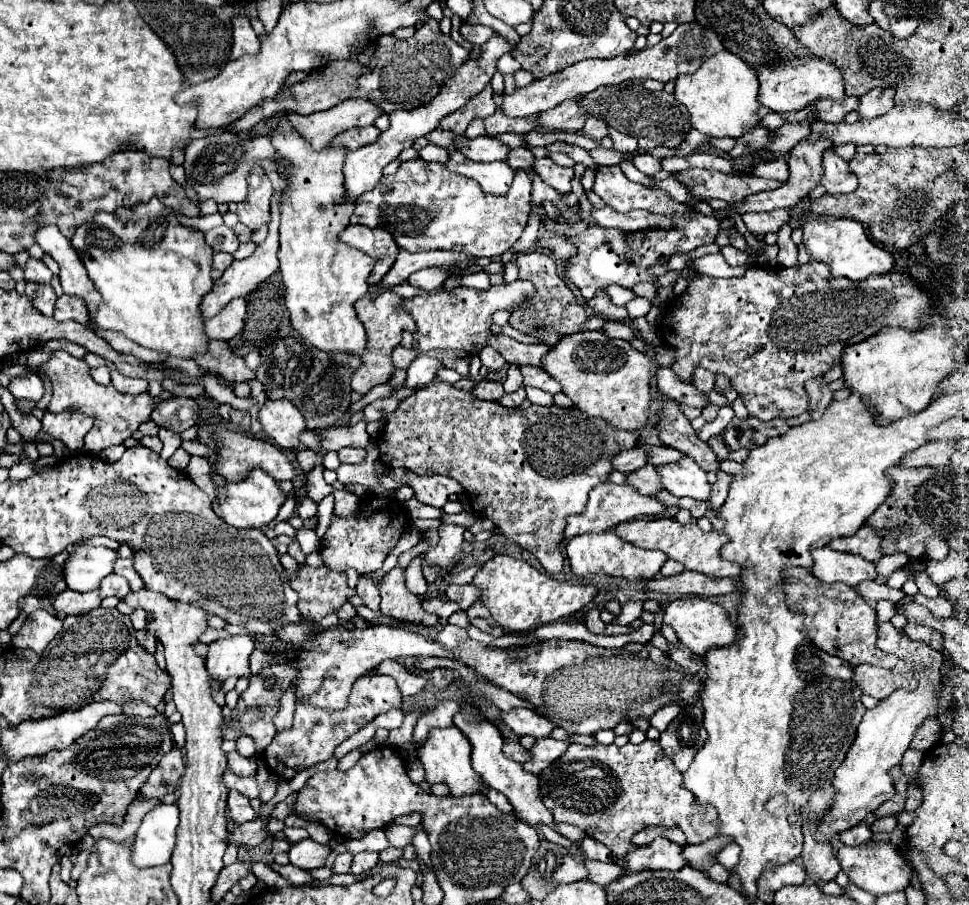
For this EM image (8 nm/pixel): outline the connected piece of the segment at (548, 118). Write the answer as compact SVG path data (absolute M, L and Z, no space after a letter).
M565 100L553 110L539 114L537 130L561 130L561 132L579 132L585 124L585 112L579 108L577 100Z

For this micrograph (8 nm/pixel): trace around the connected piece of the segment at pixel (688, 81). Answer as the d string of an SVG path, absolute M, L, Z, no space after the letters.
M723 50L707 58L693 74L683 74L675 80L673 96L689 110L691 124L705 136L711 138L739 138L747 130L759 124L757 118L757 92L759 80L757 72L739 60L735 54Z

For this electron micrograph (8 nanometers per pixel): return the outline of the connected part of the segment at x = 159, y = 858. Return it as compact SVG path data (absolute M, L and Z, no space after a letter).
M157 804L151 808L137 830L133 844L133 864L139 868L167 864L175 846L175 830L179 826L177 806Z

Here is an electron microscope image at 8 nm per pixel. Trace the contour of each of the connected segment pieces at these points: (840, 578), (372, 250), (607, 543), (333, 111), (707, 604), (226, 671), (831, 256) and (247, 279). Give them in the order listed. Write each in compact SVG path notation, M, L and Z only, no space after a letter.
M829 546L813 548L813 574L827 584L845 582L849 586L857 586L863 580L875 580L877 572L873 562L863 560L855 554L835 552Z
M347 226L341 232L341 242L369 254L375 260L375 268L371 272L369 284L381 282L385 272L393 266L395 254L397 254L397 244L393 236L383 230L383 228L367 228L367 226Z
M613 530L607 532L589 532L579 534L567 542L567 558L571 564L573 574L587 576L587 574L609 574L609 576L623 576L623 578L655 578L667 560L667 556L659 550L641 550L639 546L627 544L619 538Z
M357 98L343 100L325 112L315 112L309 116L287 114L287 120L317 152L321 152L337 134L351 128L371 126L379 114L383 112L375 104L365 98Z
M697 596L669 602L665 606L663 622L673 626L677 632L677 638L699 656L705 656L709 648L723 648L725 644L733 644L733 640L737 638L737 626L731 622L727 610L717 602L697 598Z
M231 636L227 640L217 640L209 644L207 652L207 670L213 680L225 682L227 678L247 678L249 670L249 656L253 652L253 638L251 636Z
M821 218L809 220L803 226L803 246L807 248L809 256L817 262L823 262L831 268L833 276L843 276L855 282L867 280L871 274L891 272L893 256L867 238L863 224L851 218Z
M275 194L271 198L271 222L269 222L269 236L265 238L263 244L259 244L255 248L255 252L245 258L245 260L233 260L233 264L223 272L223 276L219 280L215 280L213 290L201 300L201 310L205 318L213 318L223 306L227 306L233 298L239 296L247 296L253 290L259 288L259 284L263 284L273 272L277 272L279 268L279 258L277 258L277 250L279 250L279 202L283 200L283 196Z

